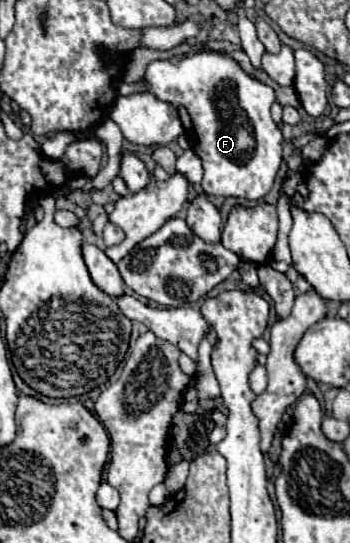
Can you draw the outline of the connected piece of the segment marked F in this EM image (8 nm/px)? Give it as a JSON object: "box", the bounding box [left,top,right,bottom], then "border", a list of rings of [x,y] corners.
{"box":[144,52,282,200],"border":[[[196,52],[178,60],[176,64],[168,60],[152,62],[144,76],[150,82],[148,92],[156,94],[164,102],[172,102],[178,108],[186,136],[192,140],[192,148],[202,158],[204,180],[202,188],[214,196],[238,196],[248,200],[262,200],[276,178],[282,162],[282,130],[270,118],[270,106],[276,94],[270,86],[248,76],[236,60],[224,56],[222,52]]]}

